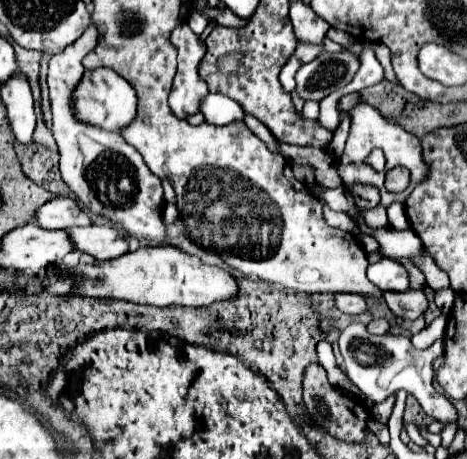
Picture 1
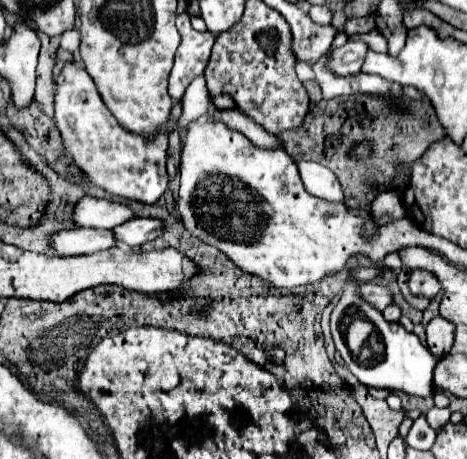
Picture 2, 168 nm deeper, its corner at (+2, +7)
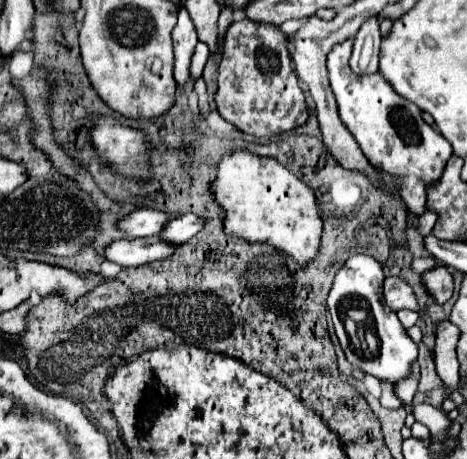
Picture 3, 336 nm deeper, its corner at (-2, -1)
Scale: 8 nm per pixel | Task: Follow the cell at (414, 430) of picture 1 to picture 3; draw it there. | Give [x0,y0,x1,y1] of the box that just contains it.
[381,382,403,408]

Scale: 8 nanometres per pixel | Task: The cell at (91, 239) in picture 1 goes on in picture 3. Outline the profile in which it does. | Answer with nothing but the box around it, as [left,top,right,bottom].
[159,212,205,244]

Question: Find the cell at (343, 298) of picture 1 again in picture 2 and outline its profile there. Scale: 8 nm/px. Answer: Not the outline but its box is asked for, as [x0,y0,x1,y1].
[359,282,391,310]

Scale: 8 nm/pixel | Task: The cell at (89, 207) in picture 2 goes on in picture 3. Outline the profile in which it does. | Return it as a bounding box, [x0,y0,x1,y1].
[119,208,169,238]

